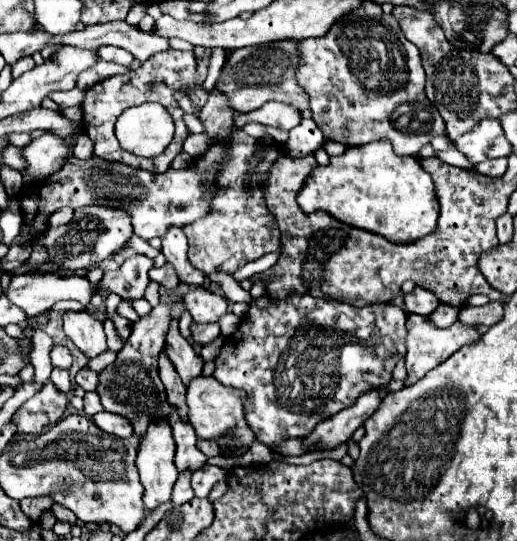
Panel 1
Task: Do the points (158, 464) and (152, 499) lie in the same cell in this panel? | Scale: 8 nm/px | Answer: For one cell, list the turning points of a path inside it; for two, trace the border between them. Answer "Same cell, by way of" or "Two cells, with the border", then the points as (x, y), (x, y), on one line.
Same cell, by way of (165, 483)

